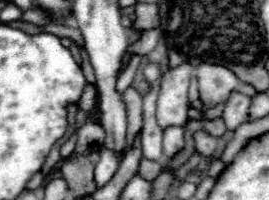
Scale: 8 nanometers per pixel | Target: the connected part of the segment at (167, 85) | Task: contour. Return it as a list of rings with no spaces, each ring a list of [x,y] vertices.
[[[192,65],[170,67],[162,75],[158,93],[158,123],[162,129],[182,126],[188,121],[188,83],[192,77]]]

